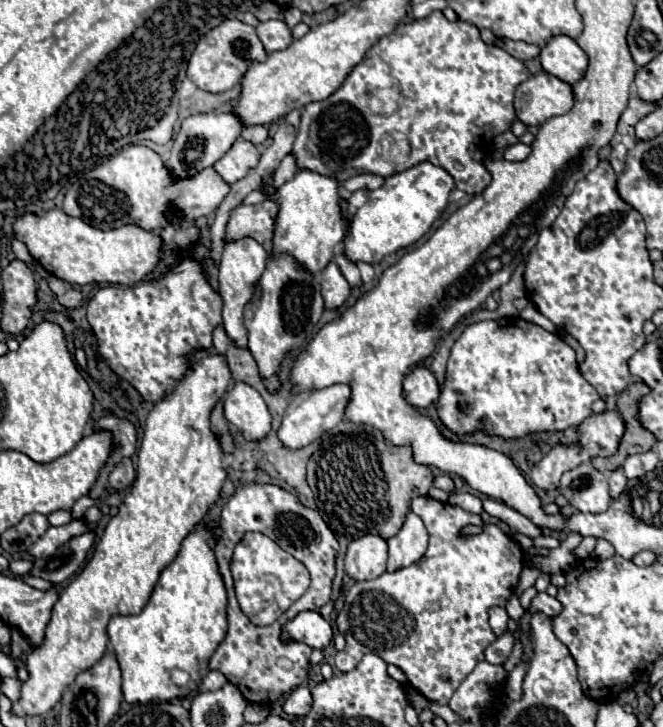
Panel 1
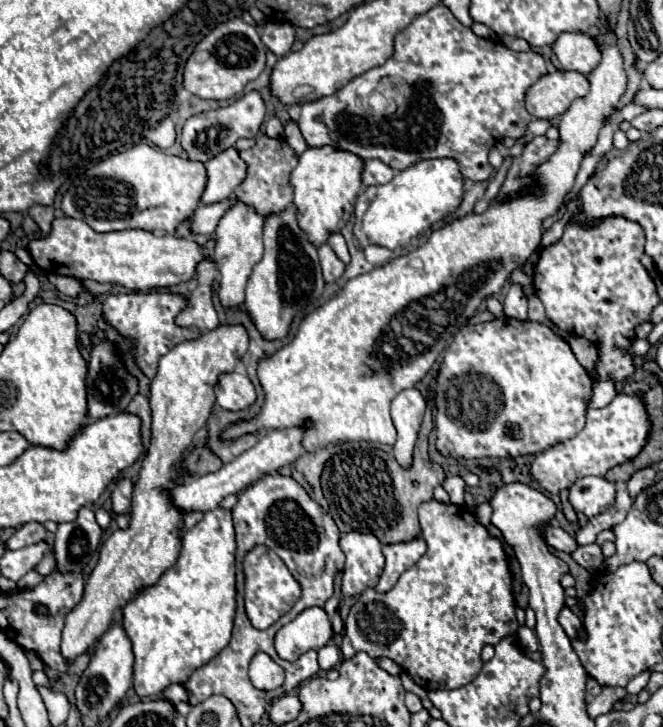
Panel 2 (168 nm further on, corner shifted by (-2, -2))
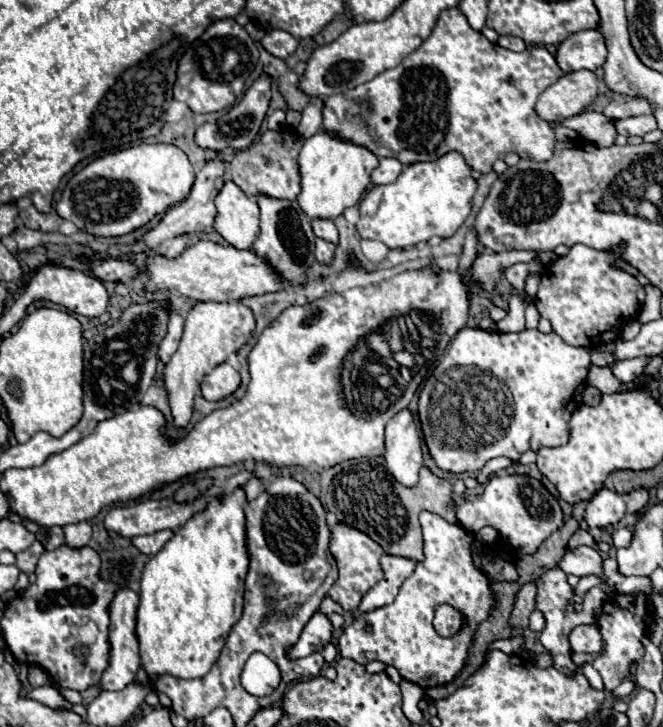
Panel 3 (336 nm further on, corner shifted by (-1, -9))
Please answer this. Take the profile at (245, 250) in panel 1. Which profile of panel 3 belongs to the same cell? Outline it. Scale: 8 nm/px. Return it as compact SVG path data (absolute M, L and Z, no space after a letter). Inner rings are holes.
M231 180L215 198L217 216L213 230L237 250L251 250L259 236L259 206L253 198L245 196Z

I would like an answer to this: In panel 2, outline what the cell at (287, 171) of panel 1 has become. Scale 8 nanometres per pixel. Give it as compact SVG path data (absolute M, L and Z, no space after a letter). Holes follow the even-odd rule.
M288 121L288 123L286 123L284 139L286 139L286 143L288 143L298 155L308 147L306 141L304 141L304 137L302 137L302 133L300 133L300 129L298 129L298 123L296 123L296 121Z

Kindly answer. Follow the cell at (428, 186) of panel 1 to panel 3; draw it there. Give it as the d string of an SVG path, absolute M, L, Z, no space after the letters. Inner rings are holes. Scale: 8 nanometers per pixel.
M449 152L447 156L441 156L435 162L417 162L417 164L405 166L393 184L373 186L367 192L367 196L359 202L361 218L357 222L357 232L361 234L361 238L379 240L387 248L409 248L423 240L429 240L431 236L441 236L441 238L453 236L471 212L471 198L475 194L475 188L477 188L477 182L471 176L471 170L467 168L459 152Z

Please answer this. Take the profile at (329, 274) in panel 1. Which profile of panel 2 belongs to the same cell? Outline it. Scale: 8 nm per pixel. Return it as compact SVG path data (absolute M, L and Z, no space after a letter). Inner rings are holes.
M320 245L318 247L318 255L320 255L320 265L322 265L322 273L324 273L324 281L334 281L344 273L344 263L336 257L336 253L332 253L330 245Z

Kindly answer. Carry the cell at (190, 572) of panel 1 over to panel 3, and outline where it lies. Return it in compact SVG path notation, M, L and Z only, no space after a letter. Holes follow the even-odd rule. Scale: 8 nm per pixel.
M237 488L231 496L223 496L219 500L211 500L211 504L199 516L193 516L183 528L179 528L175 532L175 536L163 546L163 550L159 554L155 554L143 568L141 588L139 588L139 608L137 608L137 640L139 640L139 646L141 646L141 650L139 650L141 666L145 670L147 686L149 686L145 702L151 704L151 706L157 706L155 682L163 674L171 674L171 676L177 676L177 678L201 678L201 676L205 676L211 670L211 666L217 662L217 658L219 658L219 654L221 654L221 650L225 646L225 640L229 636L229 630L241 618L241 610L243 610L243 576L247 574L247 566L249 566L247 544L245 544L245 514L243 514L243 506L245 506L245 492L241 488Z

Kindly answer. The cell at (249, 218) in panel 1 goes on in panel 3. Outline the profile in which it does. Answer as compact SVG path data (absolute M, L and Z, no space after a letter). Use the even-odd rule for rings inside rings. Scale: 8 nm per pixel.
M287 128L267 130L259 140L255 140L249 148L237 150L231 160L231 180L249 196L257 198L265 194L277 200L295 200L299 194L299 166L297 158L301 152L301 138L297 138Z

